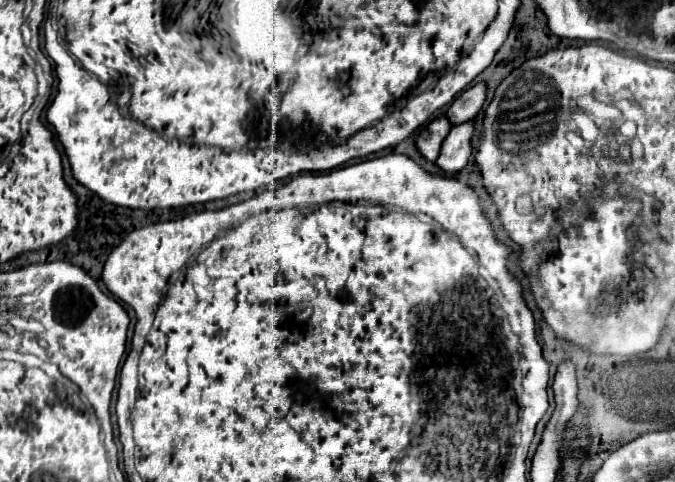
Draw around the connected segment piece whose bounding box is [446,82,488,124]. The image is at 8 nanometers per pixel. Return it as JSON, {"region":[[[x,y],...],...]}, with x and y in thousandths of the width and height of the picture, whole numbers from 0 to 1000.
{"region":[[[708,170],[699,183],[693,183],[690,191],[684,191],[661,232],[667,253],[684,257],[684,253],[702,245],[714,228],[714,216],[720,207],[720,191],[723,191],[720,170]]]}

